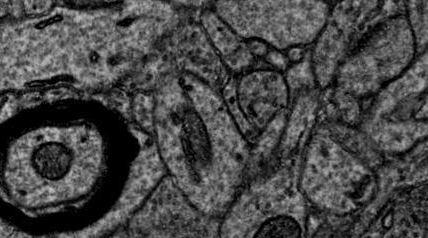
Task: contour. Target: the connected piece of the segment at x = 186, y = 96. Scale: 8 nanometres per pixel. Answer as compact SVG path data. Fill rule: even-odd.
M183 72L166 76L155 91L147 93L153 93L155 99L155 140L168 174L194 208L204 215L223 218L245 184L251 146L240 133L221 92L215 91L195 75Z

